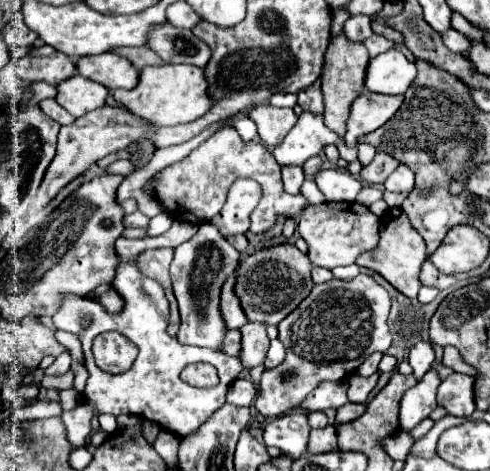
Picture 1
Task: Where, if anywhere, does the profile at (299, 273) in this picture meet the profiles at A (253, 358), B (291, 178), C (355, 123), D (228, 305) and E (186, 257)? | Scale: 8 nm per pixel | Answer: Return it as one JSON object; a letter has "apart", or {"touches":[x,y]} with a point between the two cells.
{"A":{"touches":[258,321]},"B":"apart","C":"apart","D":{"touches":[239,298]},"E":{"touches":[238,265]}}

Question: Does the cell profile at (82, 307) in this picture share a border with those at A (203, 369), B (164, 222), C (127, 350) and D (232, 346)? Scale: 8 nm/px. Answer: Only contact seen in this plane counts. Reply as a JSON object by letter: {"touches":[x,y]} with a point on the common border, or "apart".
{"A":{"touches":[197,385]},"B":{"touches":[164,232]},"C":{"touches":[127,338]},"D":{"touches":[230,354]}}

